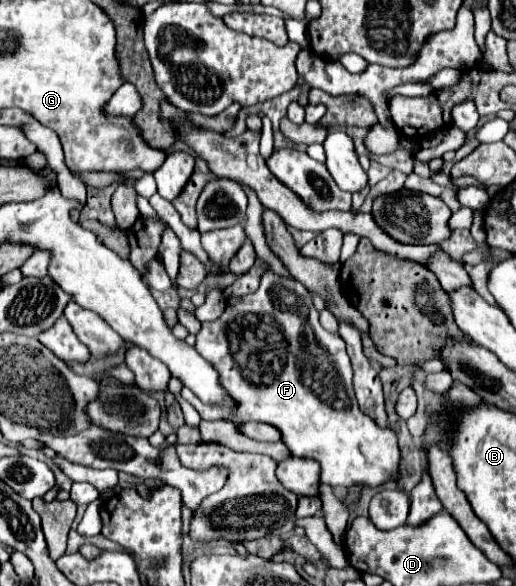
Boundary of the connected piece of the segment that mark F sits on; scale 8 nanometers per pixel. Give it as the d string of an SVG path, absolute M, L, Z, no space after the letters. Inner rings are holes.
M267 271L255 293L227 299L225 311L219 319L201 323L195 349L203 359L213 363L219 373L221 387L235 401L235 407L231 411L223 411L223 407L219 405L202 404L193 393L181 393L199 411L202 420L225 420L231 423L261 421L277 427L281 431L281 441L289 445L289 451L293 455L319 461L321 483L327 483L331 487L377 487L397 477L397 467L401 459L397 435L389 427L377 427L371 417L359 411L357 399L353 395L353 369L349 363L349 355L345 353L345 341L339 335L329 333L321 327L319 313L313 307L311 295L299 281L289 281ZM255 331L259 331L259 347L255 347ZM255 351L259 359L251 359L251 353Z

